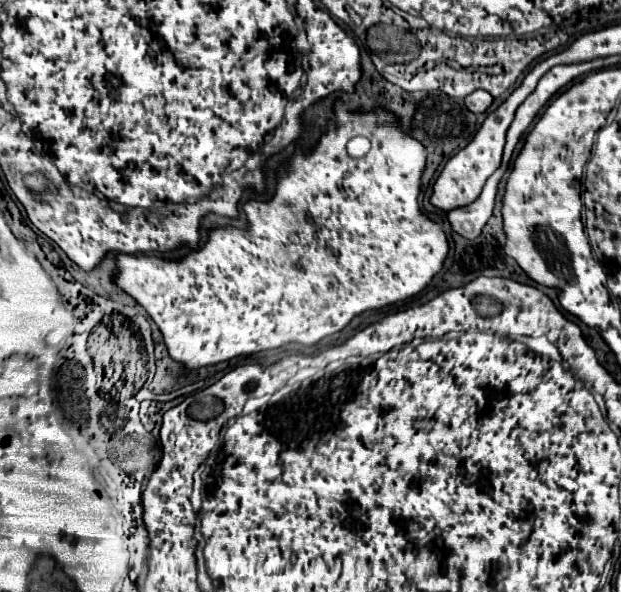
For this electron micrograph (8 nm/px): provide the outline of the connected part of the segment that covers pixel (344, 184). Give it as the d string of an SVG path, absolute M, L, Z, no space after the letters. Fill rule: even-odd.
M335 102L331 112L335 116L335 130L327 130L321 136L317 148L309 156L305 156L303 150L297 150L297 154L291 158L289 166L279 170L279 182L277 182L277 192L275 192L273 200L269 200L269 202L251 200L245 206L247 218L251 224L249 230L237 230L237 228L213 230L213 232L209 232L209 242L203 248L191 250L181 260L163 260L163 258L143 256L143 254L119 254L117 256L117 266L119 266L119 274L115 280L117 286L121 286L129 296L133 296L149 312L153 322L159 326L159 330L163 334L163 342L173 360L183 362L187 368L201 368L201 366L217 364L223 360L231 360L241 354L273 350L273 348L285 346L289 342L313 346L321 338L345 328L353 316L357 316L365 310L383 308L387 304L393 304L393 302L399 302L399 300L419 294L431 282L431 278L441 270L443 260L447 258L447 252L449 252L447 238L439 226L435 226L429 218L423 216L423 212L419 210L419 204L417 204L419 180L421 180L421 174L425 168L425 158L427 158L423 144L417 142L415 138L403 134L397 126L397 118L391 112L387 112L385 108L379 108L369 114L353 114L341 102ZM353 136L367 136L371 140L371 150L367 152L367 156L351 158L347 154L347 142Z

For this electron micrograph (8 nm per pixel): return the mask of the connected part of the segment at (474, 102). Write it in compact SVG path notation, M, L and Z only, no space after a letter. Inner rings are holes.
M475 90L473 94L465 96L465 106L467 106L467 110L471 110L473 114L485 112L485 110L491 106L491 102L493 102L493 96L487 94L487 92L483 92L483 90Z

